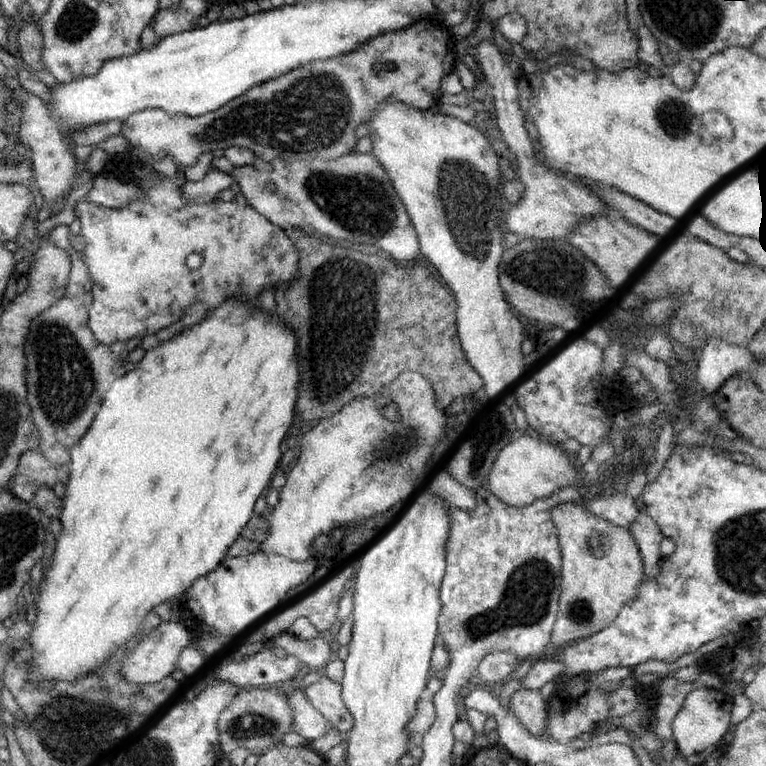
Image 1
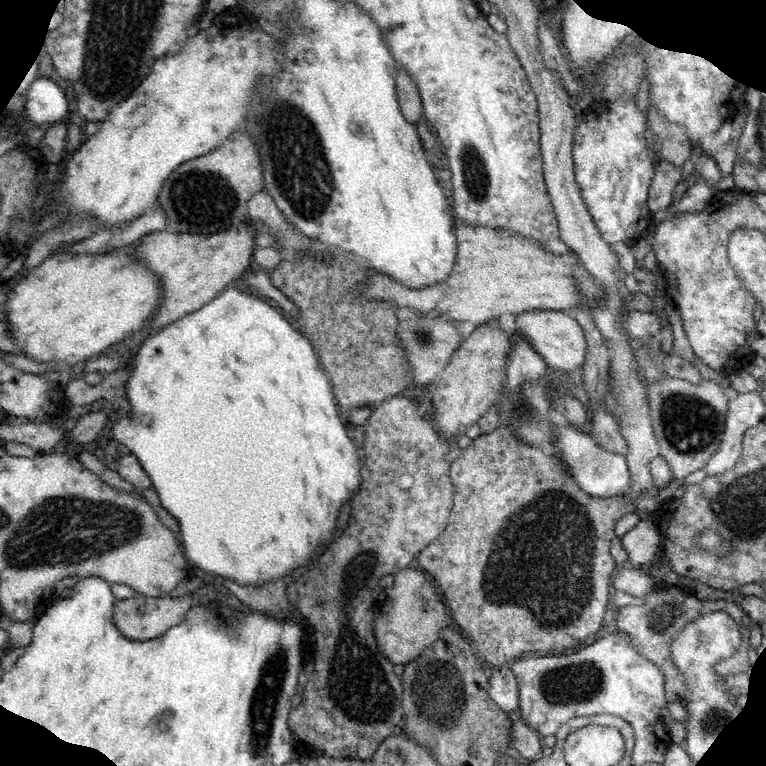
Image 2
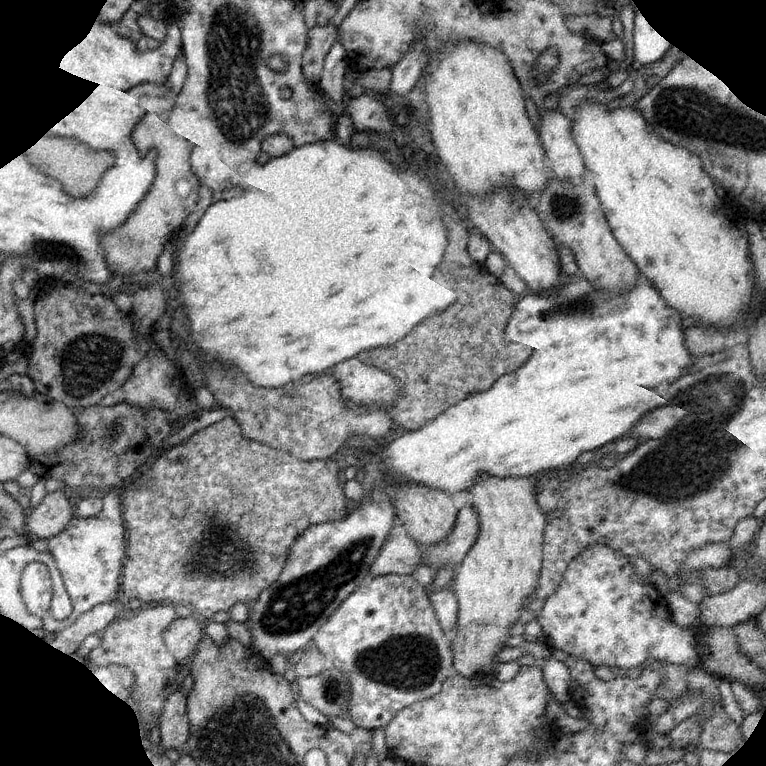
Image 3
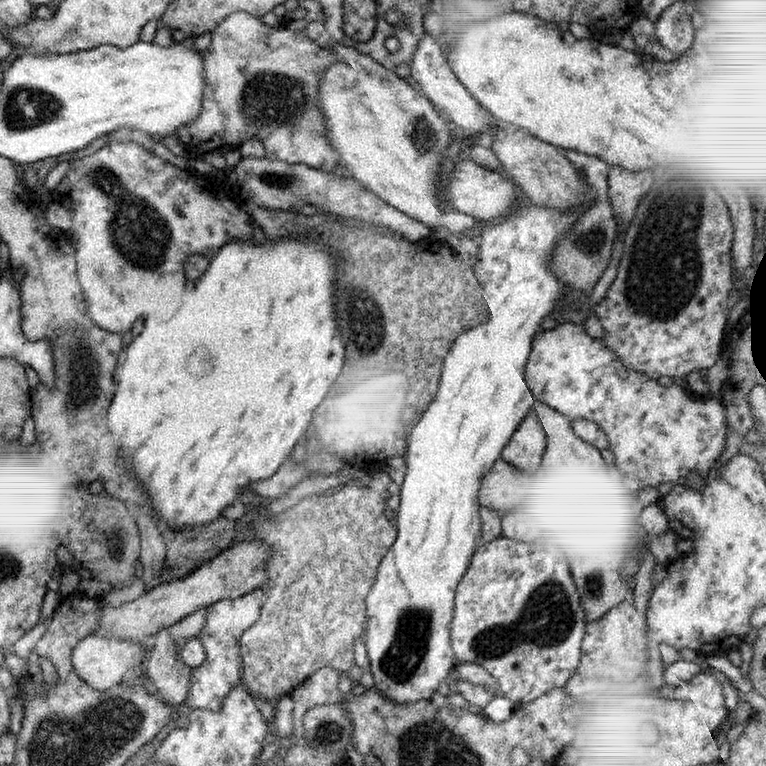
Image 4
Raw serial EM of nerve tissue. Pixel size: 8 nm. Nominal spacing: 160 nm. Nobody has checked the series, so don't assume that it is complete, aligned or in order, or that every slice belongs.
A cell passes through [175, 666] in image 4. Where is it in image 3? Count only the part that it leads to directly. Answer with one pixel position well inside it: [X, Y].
[53, 516]

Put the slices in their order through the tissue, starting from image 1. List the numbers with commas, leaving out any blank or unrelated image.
1, 4, 3, 2

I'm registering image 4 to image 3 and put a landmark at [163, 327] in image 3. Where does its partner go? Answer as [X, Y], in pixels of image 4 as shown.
[157, 470]

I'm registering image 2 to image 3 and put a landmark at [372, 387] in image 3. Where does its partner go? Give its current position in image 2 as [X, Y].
[380, 409]

